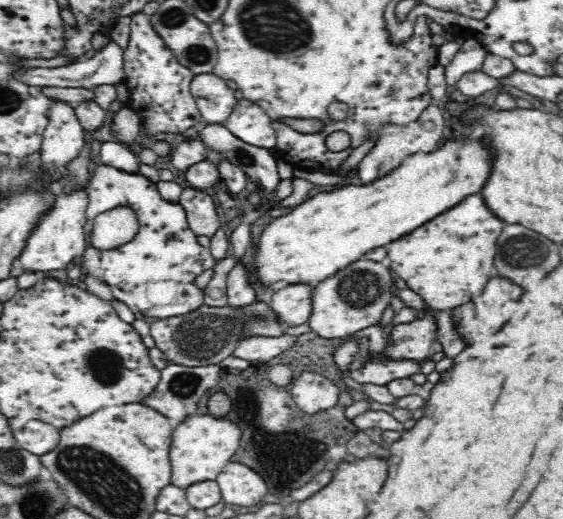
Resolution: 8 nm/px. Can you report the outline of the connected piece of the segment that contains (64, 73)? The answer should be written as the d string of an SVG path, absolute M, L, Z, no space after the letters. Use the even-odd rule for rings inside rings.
M111 40L103 50L98 50L90 59L79 60L70 65L53 68L33 67L20 74L25 84L33 86L60 86L61 88L93 88L102 84L124 84L126 72L124 69L124 51Z

